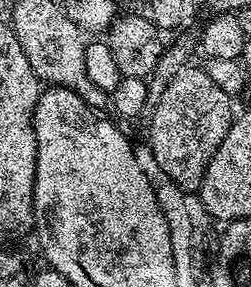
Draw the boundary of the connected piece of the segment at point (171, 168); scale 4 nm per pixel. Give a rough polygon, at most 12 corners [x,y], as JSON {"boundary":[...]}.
{"boundary":[[188,65],[150,108],[151,155],[198,192],[232,96]]}

